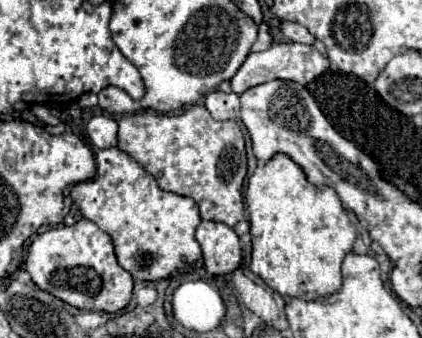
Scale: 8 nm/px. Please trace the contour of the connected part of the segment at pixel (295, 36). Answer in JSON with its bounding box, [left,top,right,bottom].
[282,22,314,44]

